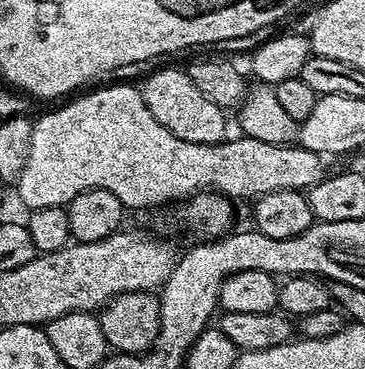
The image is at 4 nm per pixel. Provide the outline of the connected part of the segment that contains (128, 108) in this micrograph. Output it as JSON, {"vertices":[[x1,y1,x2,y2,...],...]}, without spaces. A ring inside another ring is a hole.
{"vertices":[[110,85,107,89,96,90,95,93,85,93,78,95,83,97,75,96,70,99,75,101,67,100,62,103,67,105,62,105,34,121,32,151,28,155,27,165,24,166,24,175,20,175,16,186,18,197,27,205,27,210,57,205,69,206,70,201,76,199,76,195,89,189,112,191,112,195,116,195,116,199,120,199,120,203,127,210,154,209,157,205,173,206,185,201,187,197,209,192,223,193,231,199,257,199,268,191,311,189,328,175,327,158,316,151,308,151,297,143,273,145,260,143,260,139,245,135,238,135,235,141,223,140,217,145,188,143,184,139,176,139,176,135,172,135,172,131,168,131,164,123,159,123,152,111,148,111,141,88]]}

